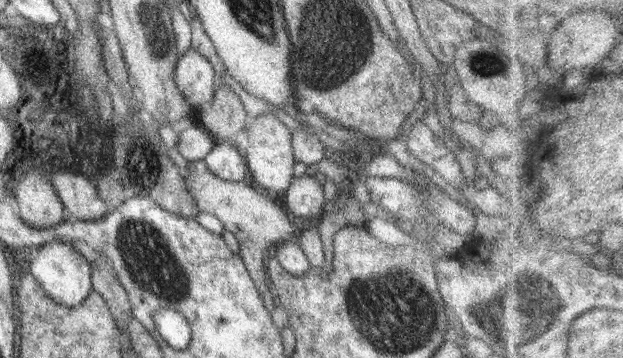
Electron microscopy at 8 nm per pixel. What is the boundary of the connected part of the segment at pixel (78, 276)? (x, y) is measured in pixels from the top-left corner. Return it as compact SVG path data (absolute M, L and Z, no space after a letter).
M47 242L47 244L35 247L31 251L33 255L30 264L21 264L21 267L38 281L38 284L47 292L47 296L51 296L57 304L75 308L94 290L90 264L71 244Z

